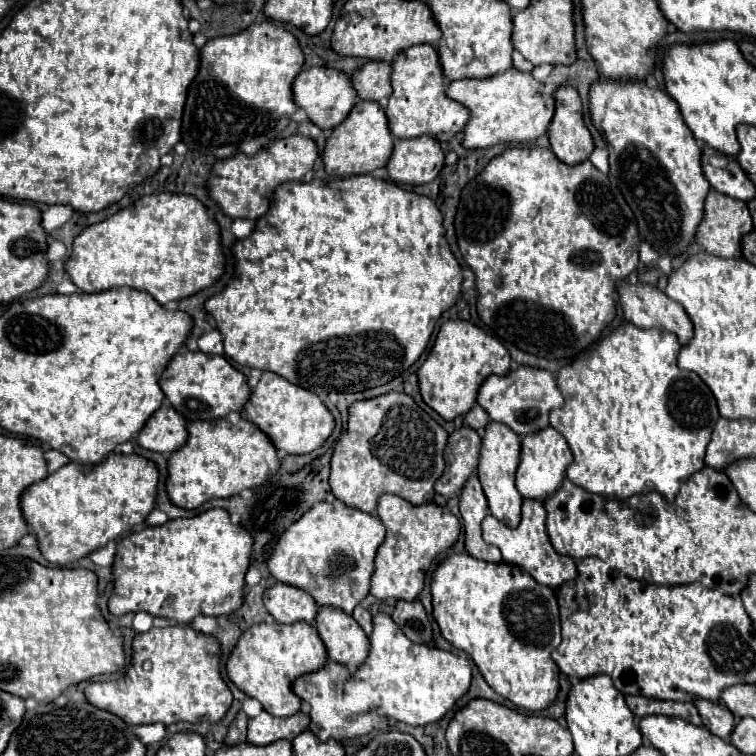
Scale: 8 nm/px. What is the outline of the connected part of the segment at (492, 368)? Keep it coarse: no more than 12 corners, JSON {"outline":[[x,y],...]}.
{"outline":[[470,321],[442,323],[420,395],[452,421],[476,405],[508,349]]}

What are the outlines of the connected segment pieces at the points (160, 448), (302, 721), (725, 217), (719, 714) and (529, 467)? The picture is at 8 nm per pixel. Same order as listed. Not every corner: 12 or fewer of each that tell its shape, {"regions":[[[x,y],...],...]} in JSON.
{"regions":[[[162,407],[136,437],[142,449],[170,455],[186,441],[186,421]],[[262,711],[248,721],[248,741],[270,745],[292,741],[308,729],[302,711],[272,717]],[[710,189],[694,233],[712,255],[738,259],[752,231],[746,203]],[[694,701],[704,727],[720,739],[734,729],[722,701]],[[554,427],[522,437],[516,487],[544,499],[572,463]]]}

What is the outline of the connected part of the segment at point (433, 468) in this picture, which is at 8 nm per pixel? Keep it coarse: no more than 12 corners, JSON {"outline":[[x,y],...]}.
{"outline":[[406,393],[348,407],[330,489],[430,503],[448,433]]}

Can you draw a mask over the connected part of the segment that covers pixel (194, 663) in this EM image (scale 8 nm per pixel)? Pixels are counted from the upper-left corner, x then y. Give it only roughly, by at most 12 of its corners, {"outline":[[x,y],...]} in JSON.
{"outline":[[190,625],[136,633],[118,681],[84,689],[128,725],[220,721],[220,645]]}

